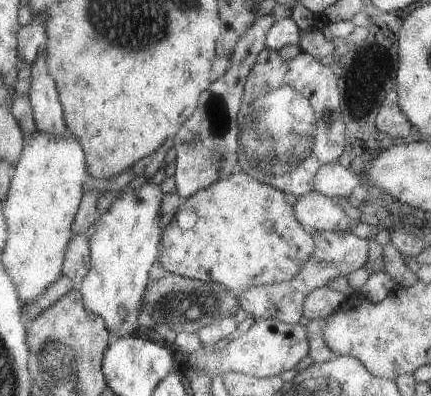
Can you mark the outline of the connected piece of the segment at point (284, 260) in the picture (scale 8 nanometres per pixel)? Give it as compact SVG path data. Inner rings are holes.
M239 172L198 191L180 205L178 213L163 231L159 261L166 274L216 282L238 292L291 281L308 264L314 249L314 234L297 219L293 199L284 191L257 181L248 173Z

